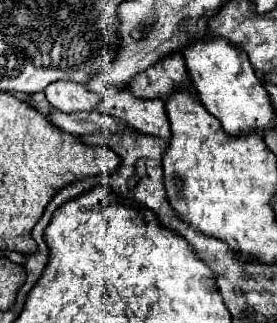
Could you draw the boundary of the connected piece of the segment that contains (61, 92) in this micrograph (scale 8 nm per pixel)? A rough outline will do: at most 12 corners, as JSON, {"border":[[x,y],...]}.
{"border":[[54,81],[44,91],[64,113],[94,111],[102,99],[86,85]]}

